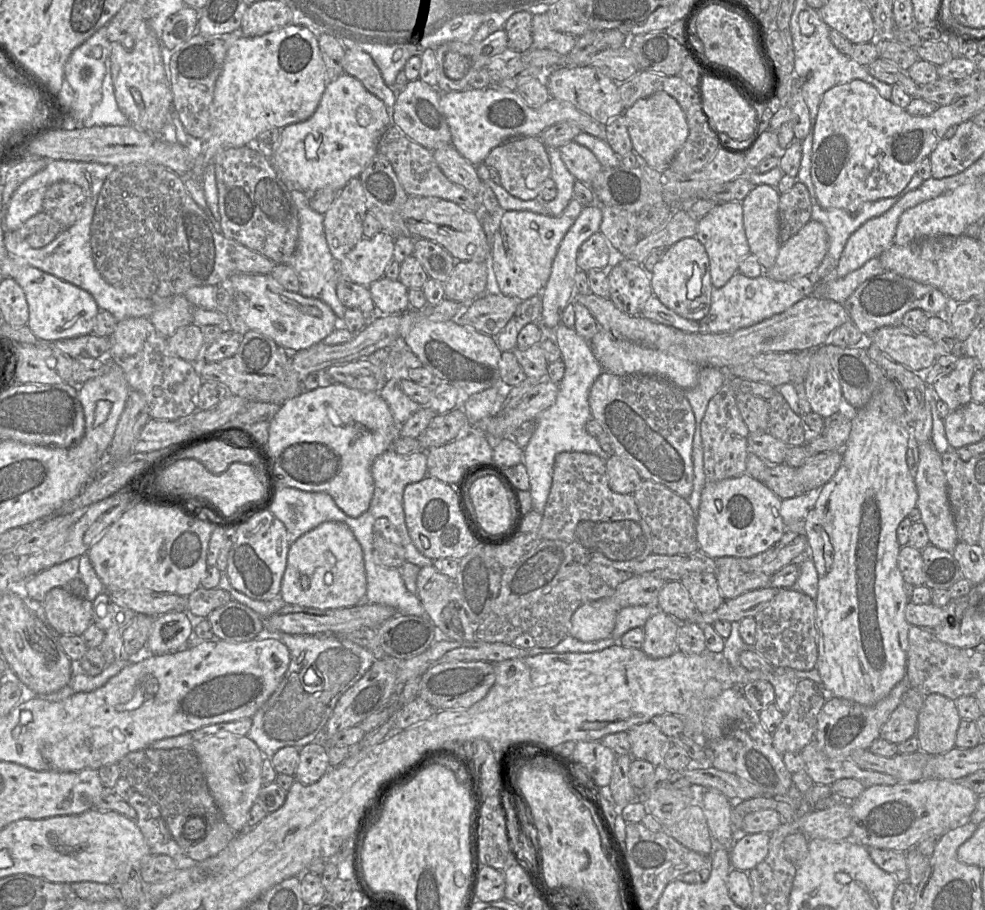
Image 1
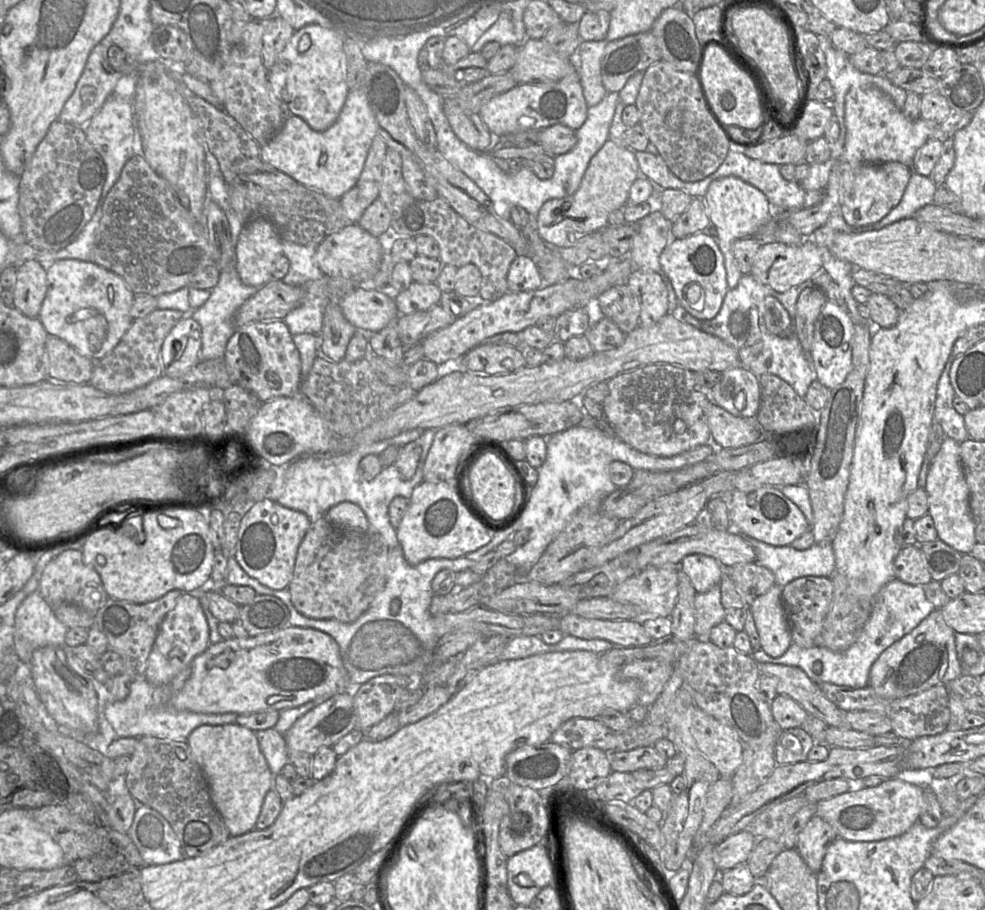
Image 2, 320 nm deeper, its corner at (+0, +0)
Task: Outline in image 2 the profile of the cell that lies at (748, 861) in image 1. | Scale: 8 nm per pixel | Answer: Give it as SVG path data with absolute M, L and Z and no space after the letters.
M748 829L728 836L714 847L713 860L720 872L747 862L758 839Z

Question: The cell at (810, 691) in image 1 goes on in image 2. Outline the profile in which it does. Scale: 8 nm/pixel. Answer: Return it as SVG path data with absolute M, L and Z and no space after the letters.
M802 727L781 730L775 744L777 765L806 761L815 743L813 737Z

